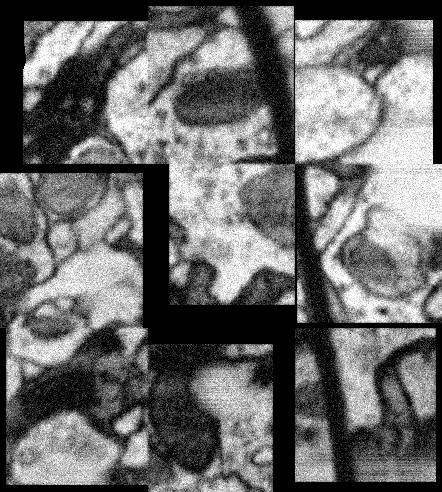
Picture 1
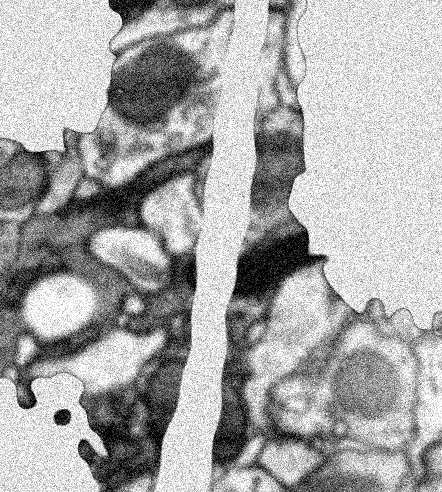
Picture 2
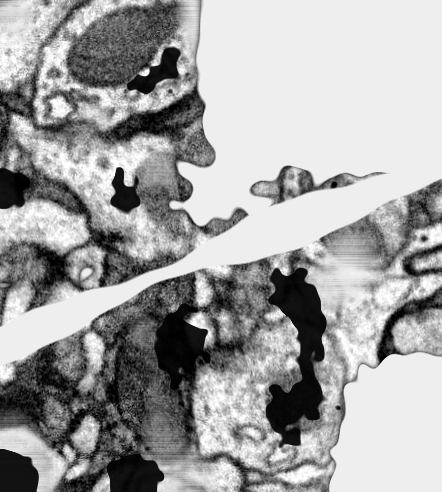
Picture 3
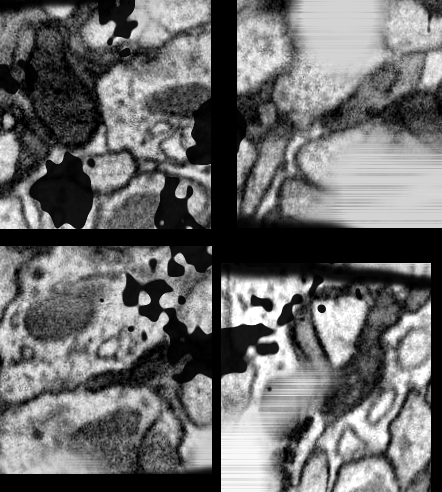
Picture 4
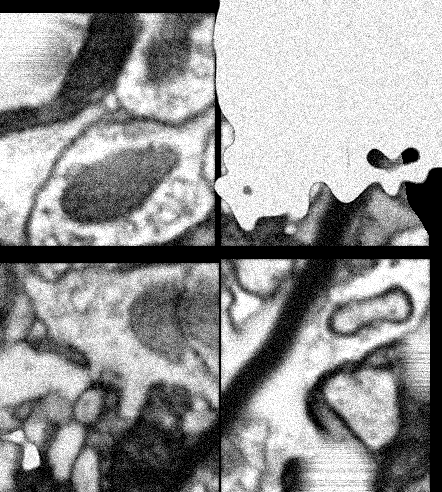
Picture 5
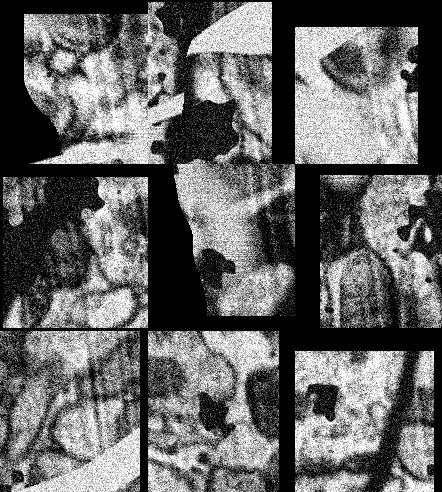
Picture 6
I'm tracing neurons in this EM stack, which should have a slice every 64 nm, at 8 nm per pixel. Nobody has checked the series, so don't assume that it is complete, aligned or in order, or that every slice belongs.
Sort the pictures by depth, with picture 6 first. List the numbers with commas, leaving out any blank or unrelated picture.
6, 4, 1, 5, 3, 2

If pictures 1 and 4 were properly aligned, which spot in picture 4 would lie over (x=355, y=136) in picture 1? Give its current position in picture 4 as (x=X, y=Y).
(x=282, y=72)

